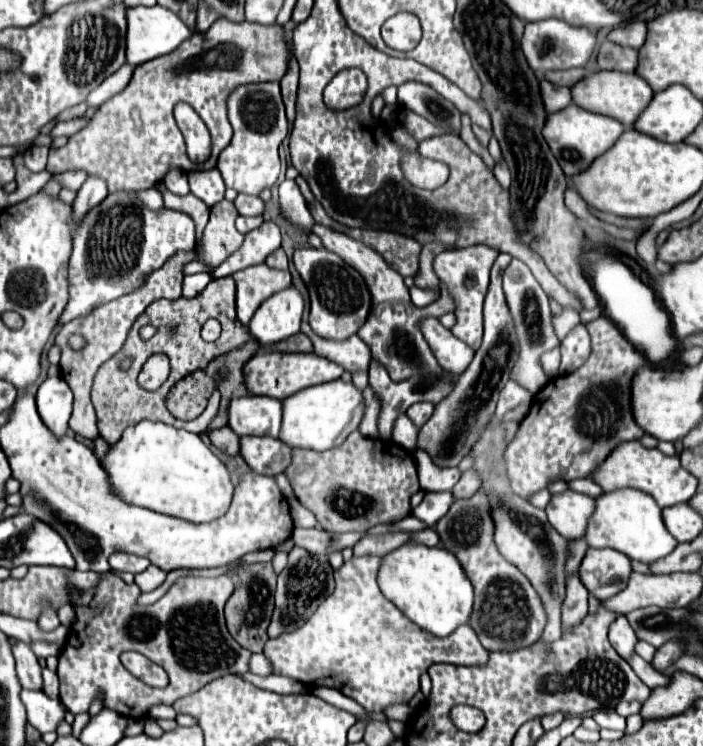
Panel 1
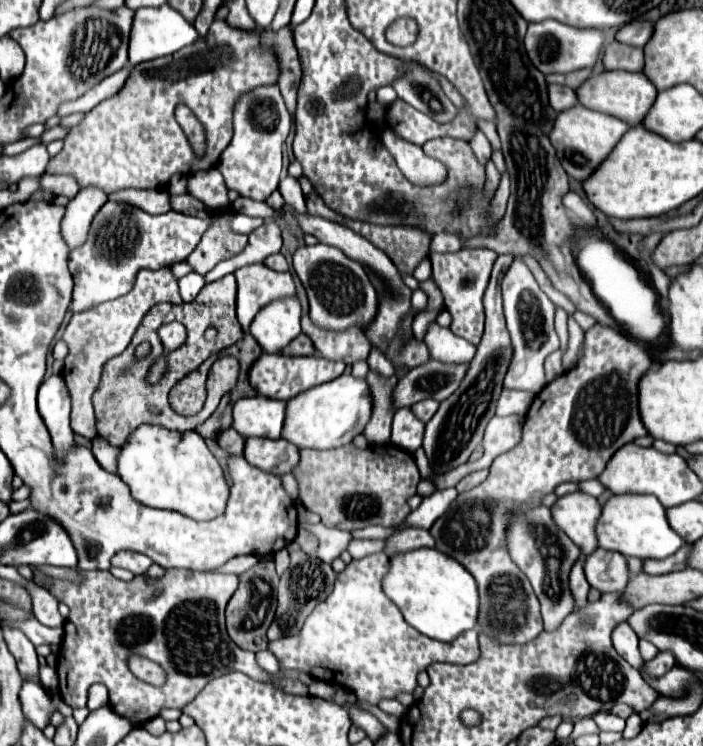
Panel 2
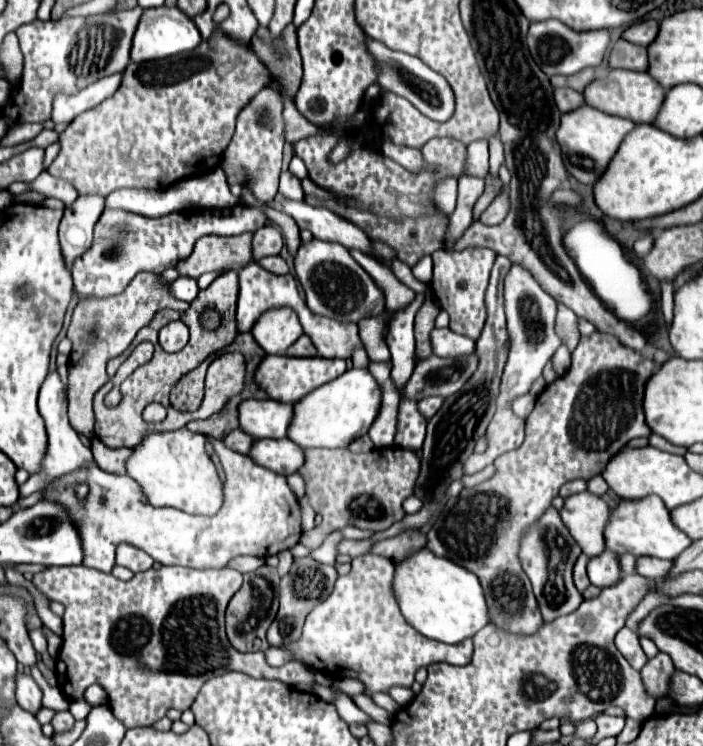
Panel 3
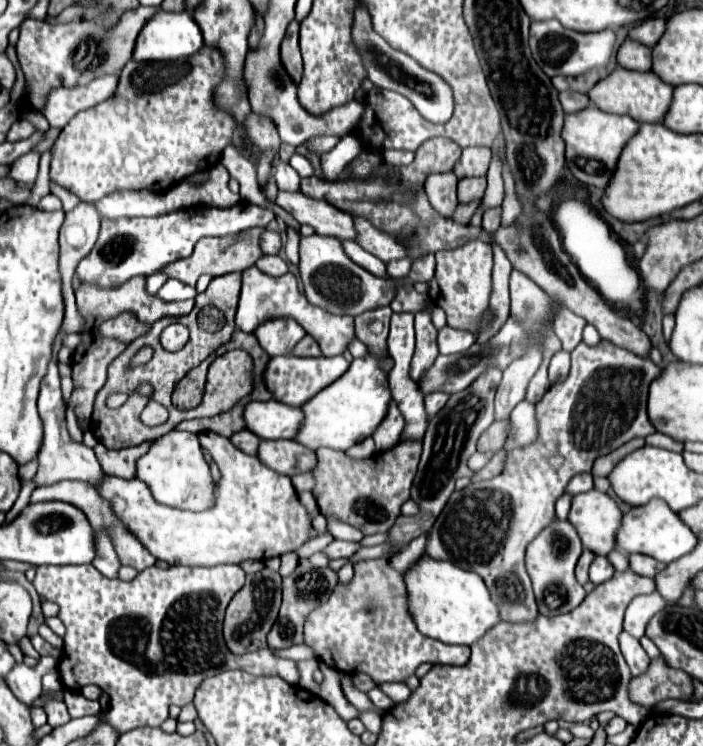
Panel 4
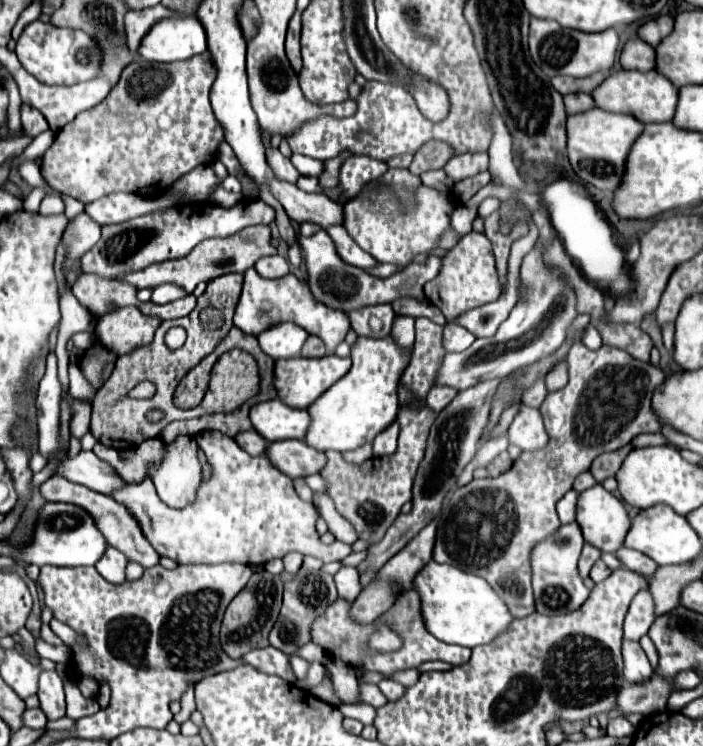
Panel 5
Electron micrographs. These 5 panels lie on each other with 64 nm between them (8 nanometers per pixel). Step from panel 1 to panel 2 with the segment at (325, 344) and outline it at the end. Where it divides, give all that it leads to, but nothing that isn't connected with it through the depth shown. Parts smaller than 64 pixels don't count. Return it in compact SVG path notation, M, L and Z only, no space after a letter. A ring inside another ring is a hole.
M302 314L302 332L312 340L316 352L326 360L340 360L348 366L366 360L370 354L370 342L362 330L348 328L344 332L328 332L312 324L308 314ZM360 332L360 334L358 334Z

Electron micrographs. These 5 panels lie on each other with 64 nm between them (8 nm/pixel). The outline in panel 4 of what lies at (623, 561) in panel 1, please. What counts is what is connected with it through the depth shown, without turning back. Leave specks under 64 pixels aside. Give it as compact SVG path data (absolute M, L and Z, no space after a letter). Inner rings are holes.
M596 556L594 562L590 564L590 580L598 586L610 580L610 576L614 576L614 566L610 564L610 560L606 556Z

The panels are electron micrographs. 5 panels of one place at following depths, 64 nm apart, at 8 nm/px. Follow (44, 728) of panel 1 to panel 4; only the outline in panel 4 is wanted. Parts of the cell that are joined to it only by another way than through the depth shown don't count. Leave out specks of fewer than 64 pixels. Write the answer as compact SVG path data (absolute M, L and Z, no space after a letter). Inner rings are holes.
M52 656L40 658L40 662L36 666L18 662L6 676L6 684L10 686L10 690L22 704L32 706L32 702L36 698L40 698L40 694L42 694L42 682L40 682L42 676L46 672L56 672L56 666L58 666L58 662Z

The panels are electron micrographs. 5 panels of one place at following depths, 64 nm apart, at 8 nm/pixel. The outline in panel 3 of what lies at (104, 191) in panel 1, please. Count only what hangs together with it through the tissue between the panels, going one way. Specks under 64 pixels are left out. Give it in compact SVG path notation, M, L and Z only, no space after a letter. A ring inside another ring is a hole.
M90 194L78 196L70 206L66 206L60 222L60 246L68 268L72 266L74 258L82 256L90 248L94 224L104 210L104 202L104 196Z

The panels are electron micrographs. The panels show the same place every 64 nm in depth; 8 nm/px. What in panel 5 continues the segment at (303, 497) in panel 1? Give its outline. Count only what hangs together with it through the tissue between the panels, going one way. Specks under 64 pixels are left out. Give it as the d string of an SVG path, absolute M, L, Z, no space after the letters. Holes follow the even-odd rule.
M426 406L422 410L402 408L398 412L398 420L402 432L398 438L398 448L390 456L370 458L362 464L350 464L342 458L340 452L334 450L324 452L326 468L322 468L320 476L326 482L326 494L334 500L336 510L356 528L360 538L370 542L382 540L386 530L392 526L394 518L400 514L400 508L412 500L412 482L424 458L426 438L432 422L436 420L436 414Z

